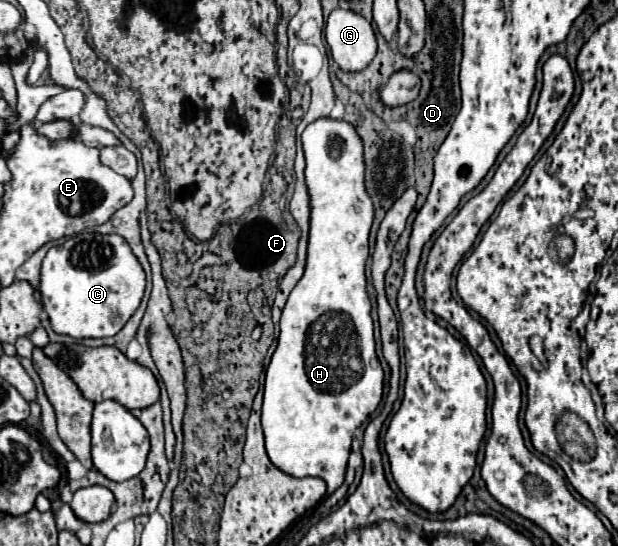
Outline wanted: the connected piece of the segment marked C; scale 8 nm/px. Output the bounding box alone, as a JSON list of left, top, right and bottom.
[39,233,145,339]

